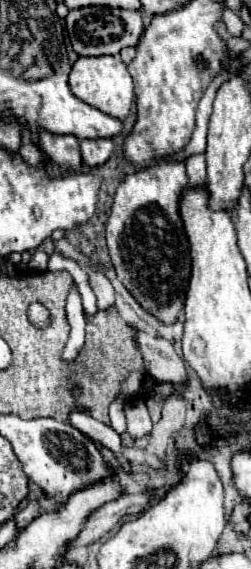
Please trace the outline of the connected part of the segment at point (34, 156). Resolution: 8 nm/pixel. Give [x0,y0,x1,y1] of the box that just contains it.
[19,127,45,166]

